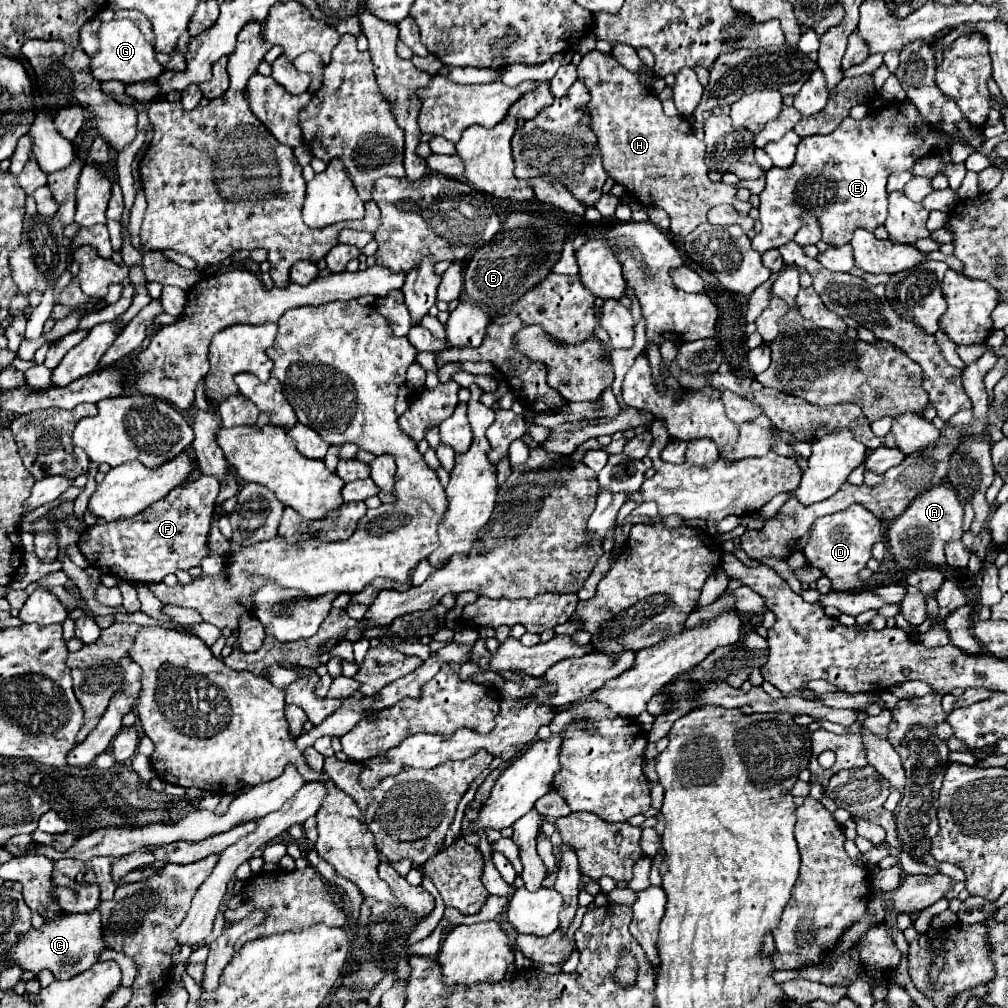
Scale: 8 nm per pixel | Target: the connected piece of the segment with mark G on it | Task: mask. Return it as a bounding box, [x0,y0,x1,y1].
[90,20,162,84]

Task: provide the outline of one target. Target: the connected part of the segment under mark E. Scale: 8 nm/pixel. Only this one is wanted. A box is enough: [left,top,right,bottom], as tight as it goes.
[752,100,938,254]

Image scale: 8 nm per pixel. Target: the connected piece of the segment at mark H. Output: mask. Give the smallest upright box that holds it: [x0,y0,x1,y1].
[578,50,752,236]

